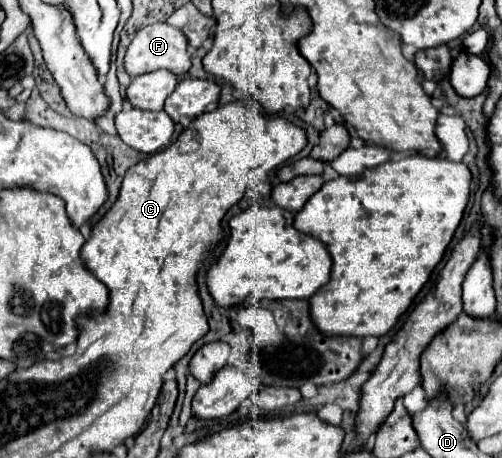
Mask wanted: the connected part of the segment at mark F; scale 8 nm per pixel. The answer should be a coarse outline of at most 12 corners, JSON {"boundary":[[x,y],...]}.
{"boundary":[[168,23],[140,29],[126,51],[130,77],[190,69],[188,39]]}

